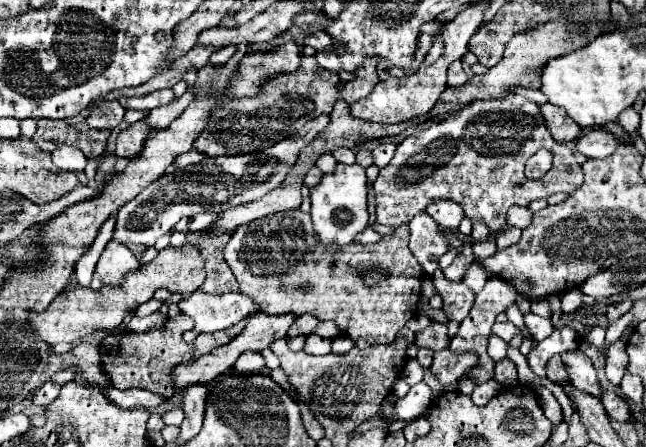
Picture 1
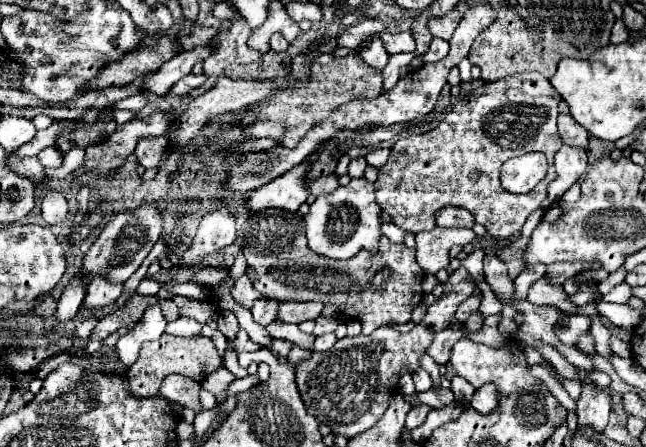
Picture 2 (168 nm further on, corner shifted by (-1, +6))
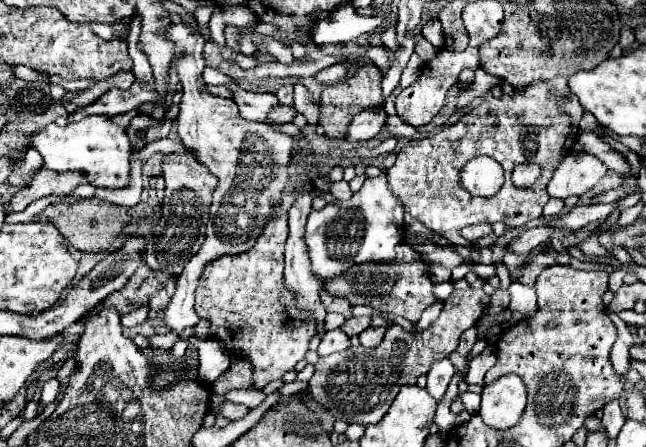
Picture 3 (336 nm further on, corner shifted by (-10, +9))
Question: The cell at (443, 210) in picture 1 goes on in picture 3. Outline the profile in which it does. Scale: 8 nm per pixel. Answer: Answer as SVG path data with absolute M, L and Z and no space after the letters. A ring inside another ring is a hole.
M472 224L472 226L466 226L460 230L460 234L466 238L466 240L476 240L476 238L482 238L482 236L488 236L492 234L492 228L490 224Z

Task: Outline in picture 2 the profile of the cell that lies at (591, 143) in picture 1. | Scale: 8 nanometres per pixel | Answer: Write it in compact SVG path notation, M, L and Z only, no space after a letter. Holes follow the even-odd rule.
M563 145L563 147L557 151L553 163L555 163L555 173L557 173L557 175L555 175L553 183L549 183L549 187L547 187L547 197L549 197L549 201L561 199L561 195L563 195L573 183L577 183L577 181L585 175L585 171L587 171L587 167L589 167L587 153L585 153L583 149L579 151L577 147L569 147L569 145Z

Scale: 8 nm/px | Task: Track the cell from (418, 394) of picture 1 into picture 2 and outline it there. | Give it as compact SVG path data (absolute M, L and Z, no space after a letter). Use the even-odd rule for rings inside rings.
M417 369L415 373L413 373L413 381L415 381L415 387L417 387L417 391L421 393L421 391L429 391L431 389L431 377L429 377L429 373L425 371L425 369Z

